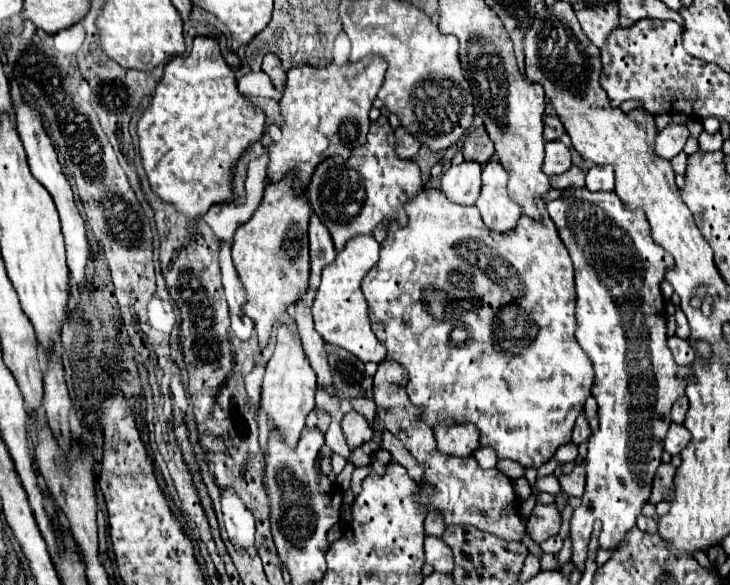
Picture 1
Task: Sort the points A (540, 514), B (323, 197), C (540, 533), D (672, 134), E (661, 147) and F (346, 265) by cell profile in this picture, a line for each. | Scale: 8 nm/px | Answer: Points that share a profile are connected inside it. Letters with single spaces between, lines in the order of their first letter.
A C
B
D E
F

